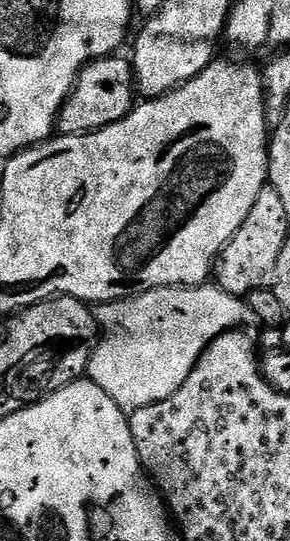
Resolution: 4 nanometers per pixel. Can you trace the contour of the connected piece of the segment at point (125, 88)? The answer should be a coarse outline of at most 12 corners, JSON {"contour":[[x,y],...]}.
{"contour":[[132,59],[84,66],[59,110],[60,135],[125,120],[137,105]]}

